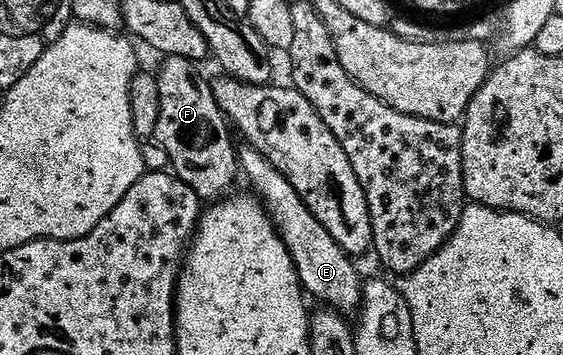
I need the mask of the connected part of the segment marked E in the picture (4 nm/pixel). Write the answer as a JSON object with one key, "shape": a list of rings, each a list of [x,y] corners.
{"shape":[[[249,146],[239,149],[239,167],[242,169],[243,175],[248,175],[248,180],[252,183],[251,191],[255,193],[261,204],[268,211],[268,217],[276,229],[276,233],[282,238],[282,242],[286,246],[286,250],[290,250],[290,258],[294,262],[294,266],[300,275],[300,284],[305,293],[313,301],[321,300],[325,309],[341,314],[354,313],[361,307],[363,302],[364,284],[360,280],[360,272],[355,268],[353,257],[344,252],[342,246],[338,244],[330,236],[329,230],[322,226],[321,222],[310,212],[303,199],[299,196],[298,191],[294,190],[290,182],[277,170],[266,157],[258,152],[258,150]]]}

